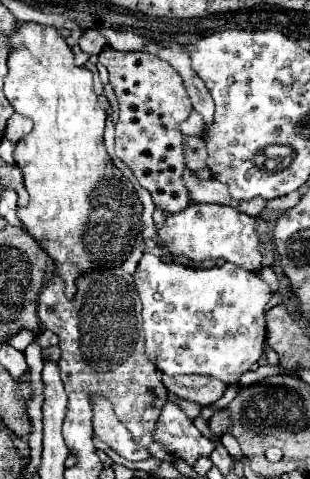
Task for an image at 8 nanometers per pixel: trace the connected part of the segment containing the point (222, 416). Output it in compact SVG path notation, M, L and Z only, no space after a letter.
M215 412L211 418L209 429L217 436L227 433L230 428L230 416L226 412Z

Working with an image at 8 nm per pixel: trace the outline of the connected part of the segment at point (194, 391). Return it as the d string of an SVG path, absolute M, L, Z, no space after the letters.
M162 375L162 383L180 399L194 401L200 407L216 403L226 391L226 385L222 385L222 381L204 375Z

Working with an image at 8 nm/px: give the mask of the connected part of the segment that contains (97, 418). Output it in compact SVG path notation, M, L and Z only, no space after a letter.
M96 397L92 403L94 403L94 433L100 441L104 441L110 449L114 449L118 455L130 461L142 461L150 457L146 449L132 441L130 431L118 421L108 399Z

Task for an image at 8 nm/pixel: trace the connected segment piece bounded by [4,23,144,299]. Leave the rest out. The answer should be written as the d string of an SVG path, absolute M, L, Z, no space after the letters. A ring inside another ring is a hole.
M28 23L18 25L18 31L10 35L10 43L10 71L4 79L4 95L16 113L34 121L34 129L18 141L14 151L14 161L22 169L24 187L30 193L28 207L18 207L16 217L26 233L52 257L56 263L56 275L62 277L66 285L64 291L68 299L74 299L76 279L80 275L106 267L118 267L118 263L130 255L144 229L140 223L144 207L134 189L128 189L128 181L122 177L122 171L106 153L102 141L106 113L92 89L92 73L74 63L74 53L66 45L64 37L54 27Z

